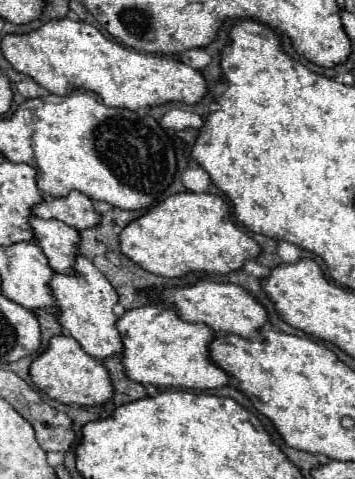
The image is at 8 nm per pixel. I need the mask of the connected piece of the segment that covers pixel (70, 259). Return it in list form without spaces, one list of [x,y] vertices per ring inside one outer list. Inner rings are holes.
[[[30,216],[28,222],[34,232],[34,242],[38,242],[38,246],[42,248],[52,270],[74,272],[74,240],[78,240],[78,230],[62,224],[60,220],[42,220],[36,216]]]

